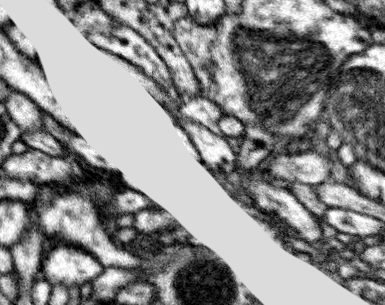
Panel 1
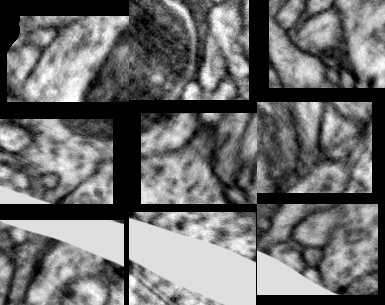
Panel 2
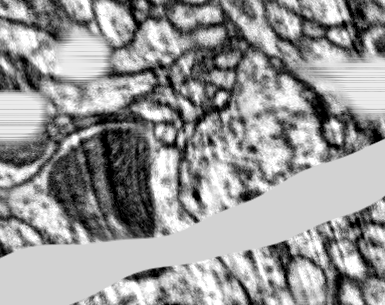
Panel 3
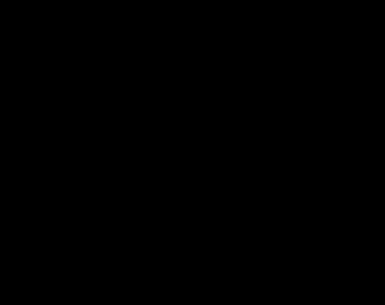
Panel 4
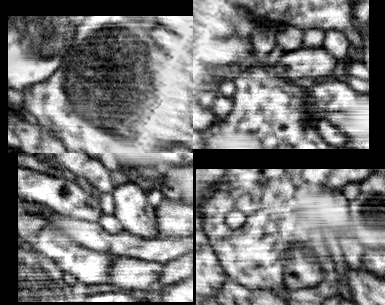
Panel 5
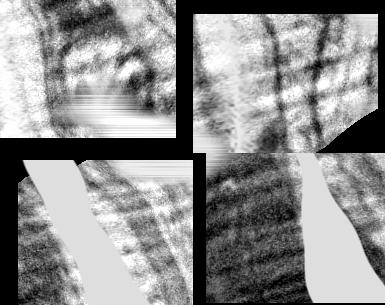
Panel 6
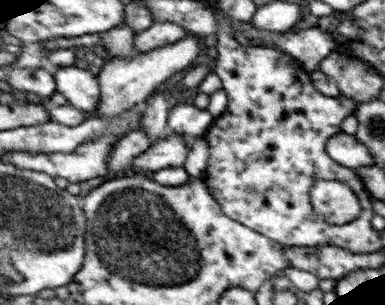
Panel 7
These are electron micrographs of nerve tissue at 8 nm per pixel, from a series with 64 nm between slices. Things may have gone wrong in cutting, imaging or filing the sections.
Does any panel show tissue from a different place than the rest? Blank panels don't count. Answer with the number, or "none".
6

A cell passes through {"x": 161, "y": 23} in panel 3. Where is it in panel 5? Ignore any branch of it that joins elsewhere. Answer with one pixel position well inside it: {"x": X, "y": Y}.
{"x": 177, "y": 220}

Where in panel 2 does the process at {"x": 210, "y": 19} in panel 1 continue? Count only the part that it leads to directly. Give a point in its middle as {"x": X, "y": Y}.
{"x": 10, "y": 138}

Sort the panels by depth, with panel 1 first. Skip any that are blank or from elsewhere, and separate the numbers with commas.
1, 5, 7, 3, 2

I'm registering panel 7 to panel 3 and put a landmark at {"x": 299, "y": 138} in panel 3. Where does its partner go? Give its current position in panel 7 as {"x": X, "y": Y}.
{"x": 301, "y": 104}

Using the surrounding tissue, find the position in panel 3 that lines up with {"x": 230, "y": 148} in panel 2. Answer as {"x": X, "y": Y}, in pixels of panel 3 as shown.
{"x": 194, "y": 109}

